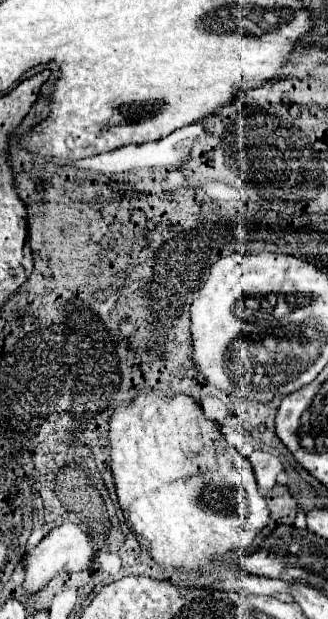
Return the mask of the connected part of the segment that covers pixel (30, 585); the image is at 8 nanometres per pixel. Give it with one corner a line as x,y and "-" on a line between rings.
66,521
64,525
52,529
26,557
26,579
24,579
24,589
26,593
36,593
40,591
58,571
82,571
88,569
90,563
94,561
96,549
90,541
90,535
82,531
76,523

